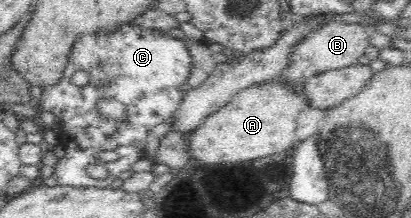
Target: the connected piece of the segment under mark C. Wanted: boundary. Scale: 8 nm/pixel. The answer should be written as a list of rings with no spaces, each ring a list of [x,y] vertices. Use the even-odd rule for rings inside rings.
[[[126,23],[122,24],[122,27],[118,27],[114,33],[100,31],[96,35],[84,35],[84,37],[80,37],[80,41],[76,40],[59,82],[52,87],[44,87],[40,100],[35,102],[40,106],[39,114],[45,111],[54,113],[61,129],[61,132],[58,133],[59,144],[65,148],[65,156],[57,161],[53,174],[43,178],[43,185],[48,187],[82,187],[86,185],[101,188],[110,186],[122,171],[131,169],[136,161],[145,158],[148,131],[152,127],[164,123],[180,108],[185,94],[184,90],[187,88],[186,81],[190,74],[191,55],[186,43],[180,39],[174,39],[168,31],[145,29],[137,24]],[[76,71],[88,73],[88,84],[84,87],[78,87],[72,82],[72,75]],[[102,99],[120,101],[126,107],[128,117],[124,121],[106,119],[96,108],[98,101],[102,101]],[[102,151],[116,151],[119,158],[112,162],[104,162],[102,159],[98,159],[98,155]],[[94,163],[102,165],[108,170],[107,178],[94,179],[88,176],[86,167],[94,165]]]

